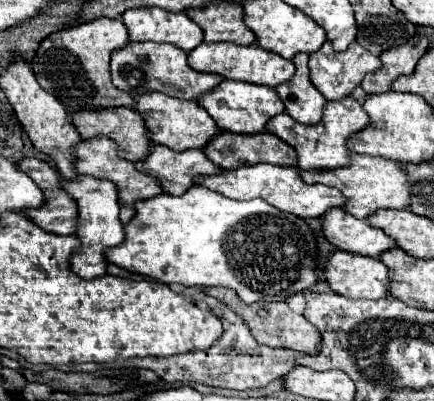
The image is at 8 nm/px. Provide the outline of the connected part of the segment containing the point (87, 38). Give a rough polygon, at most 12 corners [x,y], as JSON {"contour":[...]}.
{"contour":[[122,19],[52,33],[32,71],[68,111],[134,107],[110,79]]}

